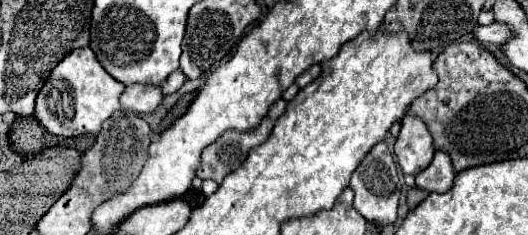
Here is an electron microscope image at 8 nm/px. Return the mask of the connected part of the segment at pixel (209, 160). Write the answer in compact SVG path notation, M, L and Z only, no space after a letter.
M280 98L276 104L272 104L258 128L252 128L250 132L228 130L218 138L218 142L208 144L208 148L202 152L202 164L198 166L196 176L202 180L210 178L220 184L226 174L236 170L246 160L250 148L262 144L270 136L272 126L284 114L284 108L286 102Z

